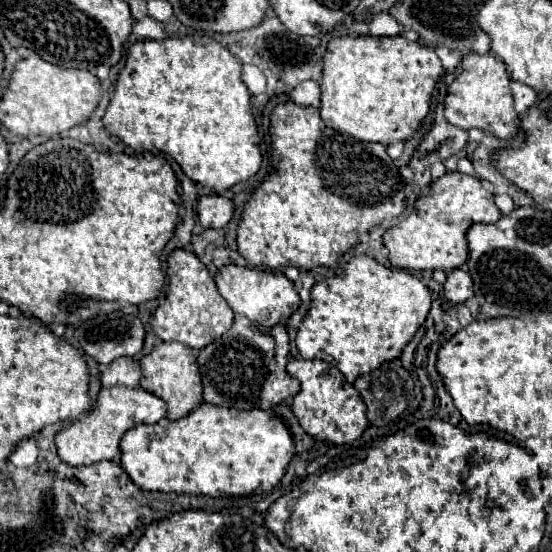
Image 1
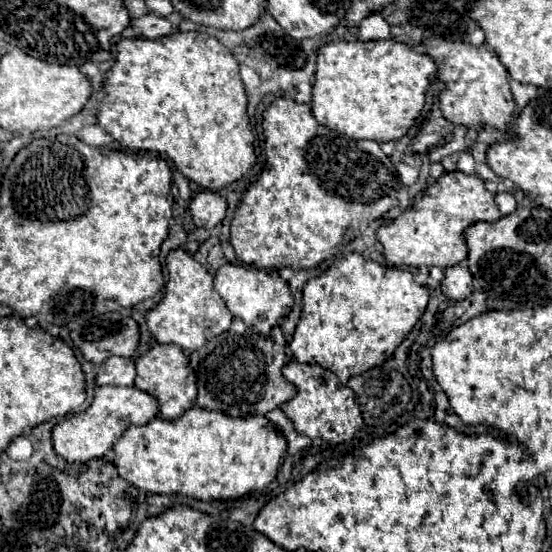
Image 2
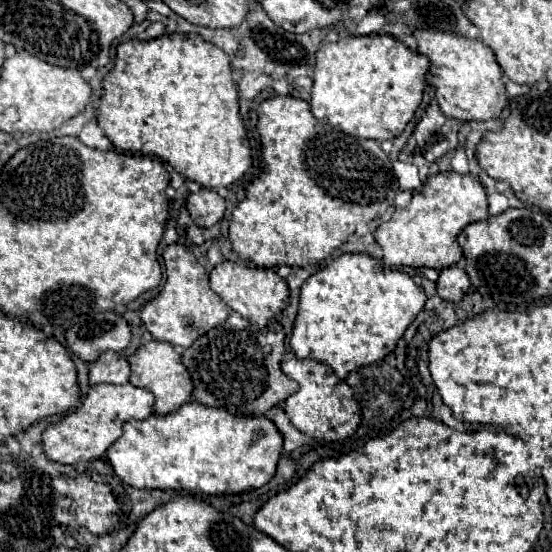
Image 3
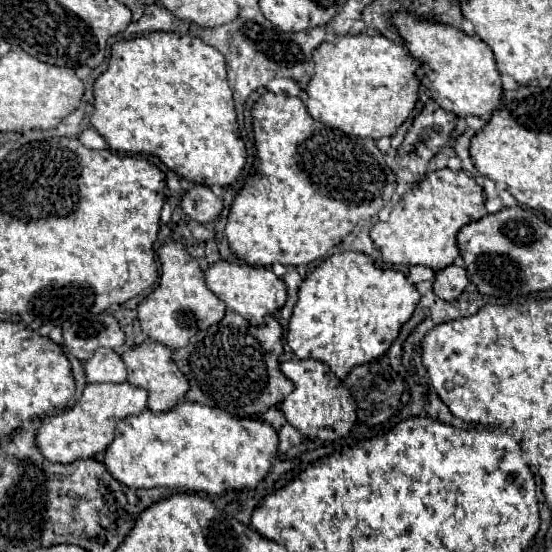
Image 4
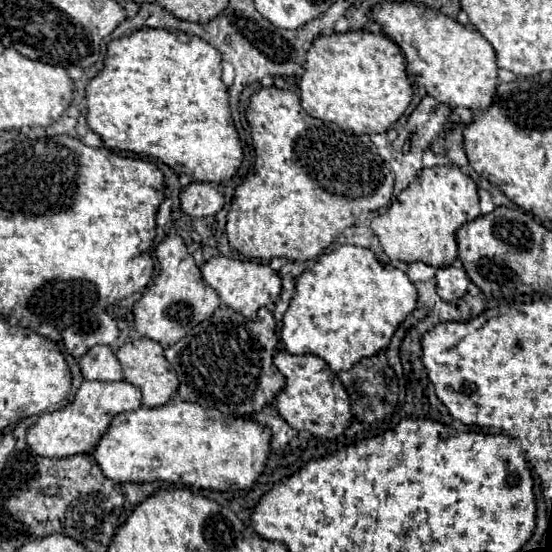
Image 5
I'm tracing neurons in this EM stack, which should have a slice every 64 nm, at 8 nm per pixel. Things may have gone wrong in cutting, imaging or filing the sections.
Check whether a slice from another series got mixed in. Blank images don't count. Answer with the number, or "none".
none

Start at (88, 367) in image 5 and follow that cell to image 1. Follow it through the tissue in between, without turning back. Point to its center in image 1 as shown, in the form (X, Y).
(124, 372)

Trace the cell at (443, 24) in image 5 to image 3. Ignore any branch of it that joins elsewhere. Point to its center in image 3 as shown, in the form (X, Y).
(470, 86)

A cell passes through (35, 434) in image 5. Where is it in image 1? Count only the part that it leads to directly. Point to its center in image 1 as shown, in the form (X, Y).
(98, 437)

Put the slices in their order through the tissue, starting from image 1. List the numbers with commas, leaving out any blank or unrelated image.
1, 2, 3, 4, 5

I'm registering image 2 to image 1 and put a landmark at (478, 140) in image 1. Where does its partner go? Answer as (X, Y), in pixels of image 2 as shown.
(481, 140)

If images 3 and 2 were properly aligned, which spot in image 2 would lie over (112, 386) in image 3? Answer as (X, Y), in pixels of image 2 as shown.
(113, 387)

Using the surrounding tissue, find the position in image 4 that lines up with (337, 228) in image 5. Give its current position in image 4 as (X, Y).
(332, 234)

